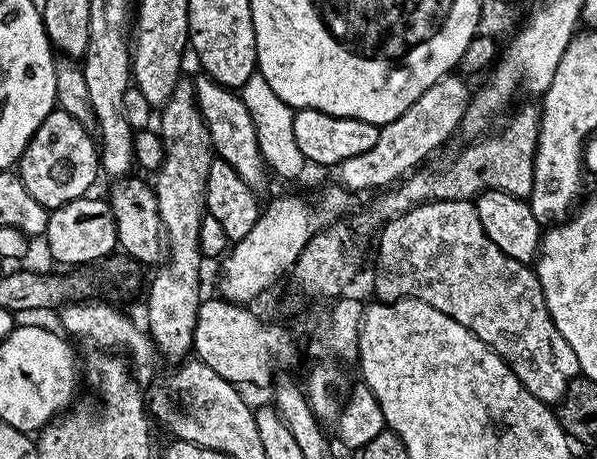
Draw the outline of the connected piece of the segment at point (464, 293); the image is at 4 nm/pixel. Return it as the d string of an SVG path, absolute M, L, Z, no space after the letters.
M471 200L428 201L422 205L414 206L412 210L386 222L378 233L378 239L380 239L380 246L376 249L376 274L372 277L372 289L376 292L374 295L376 301L401 301L409 297L418 299L422 303L430 303L430 307L434 307L434 311L442 311L442 315L450 315L450 319L462 323L462 327L466 327L483 345L489 345L508 364L510 371L526 387L526 391L530 391L530 395L534 395L549 407L559 403L572 378L580 373L578 355L574 355L574 351L570 351L570 343L566 343L566 339L562 339L562 331L558 331L558 327L554 327L554 319L546 307L544 292L535 272L518 259L510 259L510 255L502 252L498 243L494 243L494 239L490 239L490 235L486 235L482 223L478 219L476 206Z

